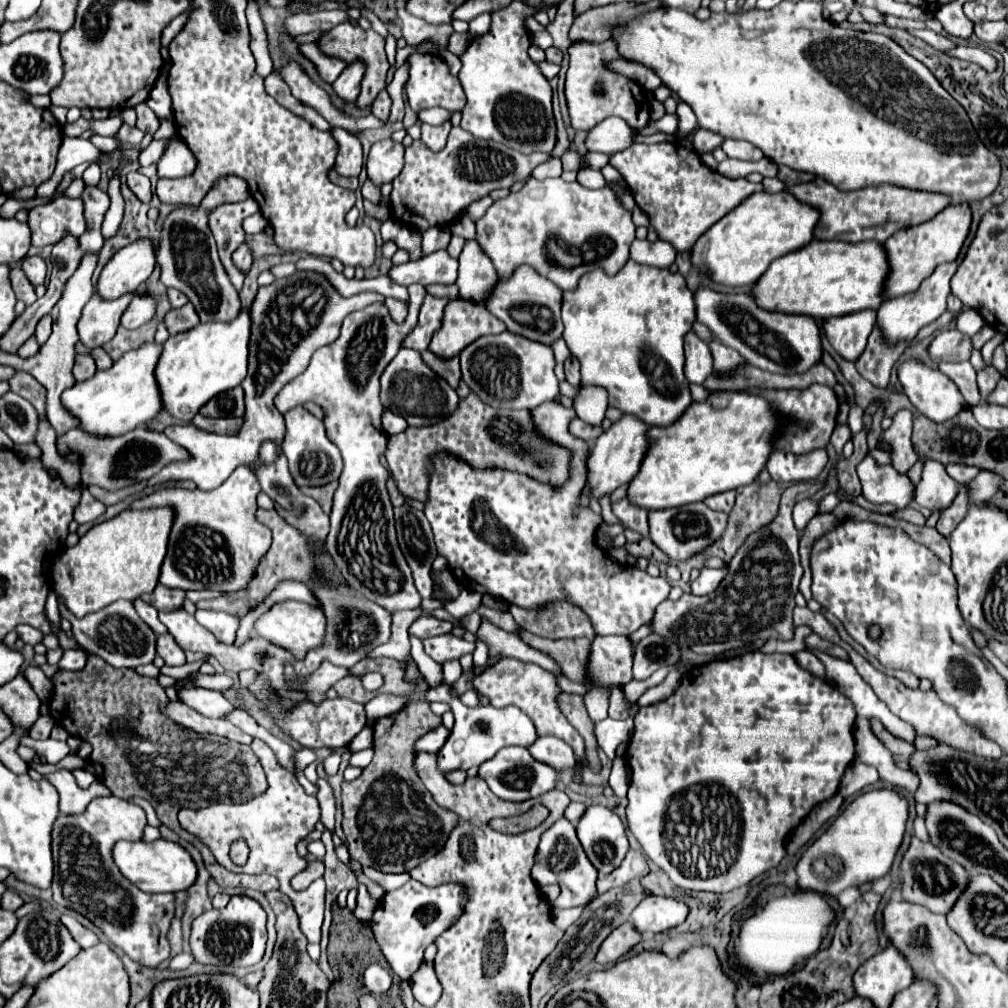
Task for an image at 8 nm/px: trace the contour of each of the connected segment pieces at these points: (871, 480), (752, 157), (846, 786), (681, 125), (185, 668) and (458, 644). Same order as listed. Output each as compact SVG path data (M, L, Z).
M866 457L860 465L860 483L862 495L872 503L892 503L898 509L904 509L912 503L914 485L908 475L900 475L892 465L876 465L872 457Z
M726 139L726 141L722 143L721 147L729 158L745 161L758 161L764 157L762 151L751 143L748 143L748 141Z
M856 759L848 771L844 773L844 779L840 783L840 795L842 797L852 797L856 793L860 793L866 785L872 785L878 781L878 771L872 765L862 763L860 759Z
M678 103L676 115L678 115L678 129L674 133L674 139L676 141L684 141L690 133L696 131L698 121L696 121L696 115L690 111L690 107L686 103Z
M197 661L191 664L184 664L182 666L178 667L169 667L167 665L164 665L160 669L160 674L170 676L174 679L182 679L187 677L188 675L197 672L200 668L200 665L203 663L203 661Z
M446 633L446 635L440 635L440 637L424 639L424 651L436 663L444 663L448 659L460 659L464 653L472 653L474 643L468 643L468 641L460 639L460 637L454 637L450 633Z

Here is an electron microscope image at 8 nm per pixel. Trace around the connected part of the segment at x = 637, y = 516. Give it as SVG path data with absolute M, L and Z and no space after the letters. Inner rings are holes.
M628 497L616 501L612 505L614 515L632 531L638 531L642 537L648 537L648 519L646 519L646 511L638 505L632 505L628 501Z

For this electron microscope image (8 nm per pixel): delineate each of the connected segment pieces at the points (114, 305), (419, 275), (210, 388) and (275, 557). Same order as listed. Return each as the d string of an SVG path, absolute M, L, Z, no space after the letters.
M142 283L136 291L122 295L120 299L102 299L98 293L94 293L88 303L82 309L82 317L78 321L78 333L80 333L80 341L84 345L88 345L90 349L102 347L104 343L108 343L120 323L122 313L126 311L128 303L134 297L142 297L148 293L148 285Z
M436 251L422 257L420 261L408 261L404 265L394 265L390 269L390 279L398 285L452 285L456 283L458 261L448 255L448 251Z
M242 307L240 315L228 323L200 323L190 331L170 337L156 367L156 379L164 399L164 411L176 419L192 421L198 409L220 391L238 387L248 367L250 341L250 309Z
M258 509L256 517L260 519L260 523L264 523L266 527L272 529L272 547L268 551L268 555L262 559L260 567L258 567L258 575L256 579L248 585L248 589L244 593L230 593L230 595L224 595L224 597L218 597L218 599L212 599L212 601L198 601L196 607L198 609L220 609L220 611L228 611L230 615L236 615L236 617L244 617L250 607L258 605L274 587L278 581L284 581L284 579L294 579L294 581L302 581L302 583L308 583L308 579L314 579L316 577L316 563L324 563L328 567L326 575L338 579L340 583L344 583L344 579L340 577L340 573L336 571L330 555L326 551L318 551L314 553L310 547L308 547L308 539L304 539L294 527L288 527L288 523L284 523L284 519L280 519L280 515L276 515L276 511L264 511L264 509Z

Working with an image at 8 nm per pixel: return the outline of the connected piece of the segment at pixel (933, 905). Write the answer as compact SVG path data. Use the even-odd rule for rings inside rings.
M912 837L912 843L902 859L900 869L904 873L904 879L902 879L904 899L924 905L932 913L942 913L942 915L946 915L954 907L954 903L960 899L962 891L968 887L968 881L970 881L970 873L962 865L958 865L954 859L946 857L932 843L924 843L916 837Z

